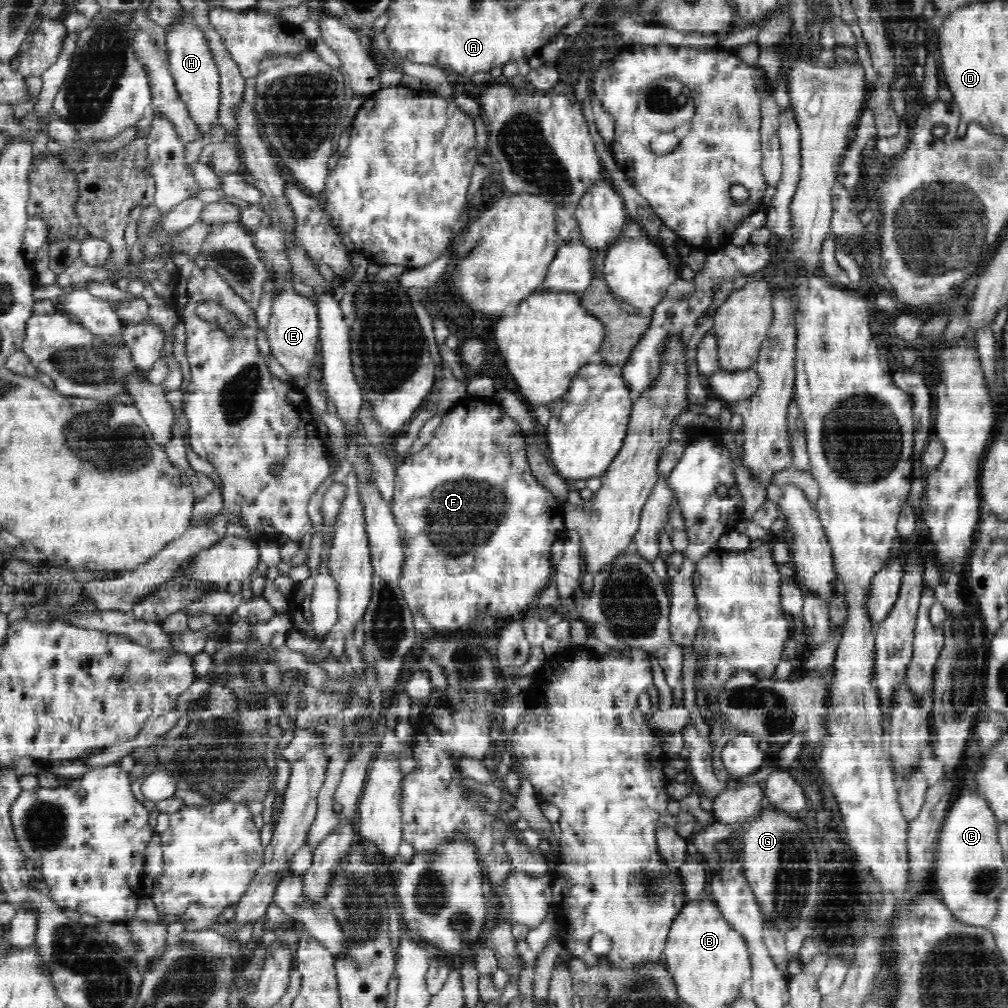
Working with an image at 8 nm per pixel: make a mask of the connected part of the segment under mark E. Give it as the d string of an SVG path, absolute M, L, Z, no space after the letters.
M285 287L276 298L273 298L267 336L270 354L293 378L315 373L320 355L319 318L316 301L312 297L306 298L294 289Z

